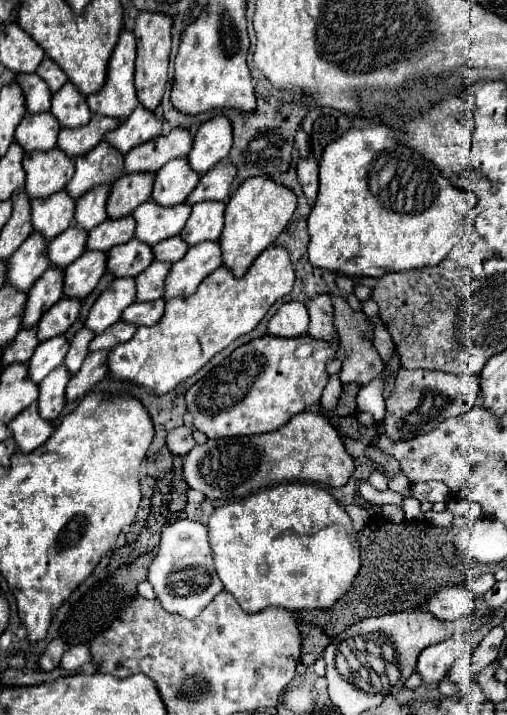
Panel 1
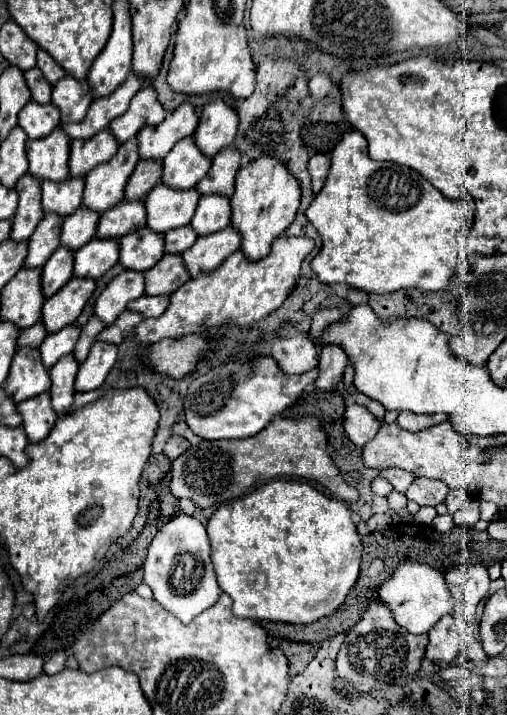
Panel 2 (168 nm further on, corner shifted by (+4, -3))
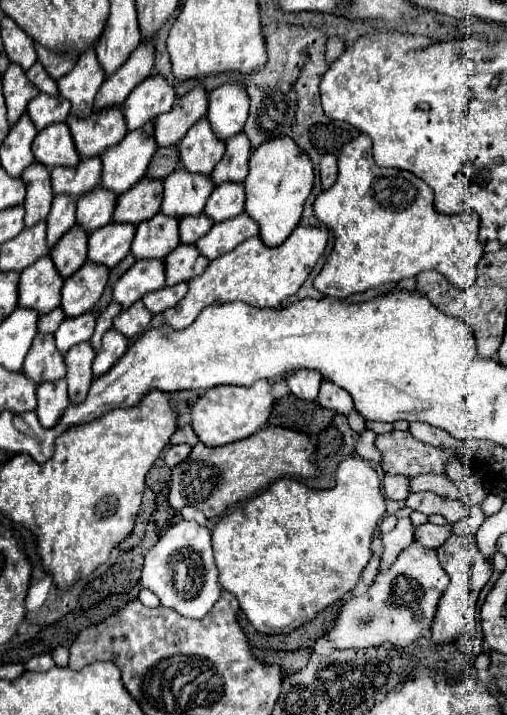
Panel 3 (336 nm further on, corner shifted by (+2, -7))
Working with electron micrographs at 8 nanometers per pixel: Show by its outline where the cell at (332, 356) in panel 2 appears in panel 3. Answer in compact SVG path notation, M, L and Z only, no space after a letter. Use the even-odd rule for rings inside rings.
M322 382L320 386L320 394L318 394L318 402L324 406L324 408L330 408L334 412L340 412L342 416L350 416L350 412L354 410L354 404L352 404L352 398L350 394L346 394L346 390L342 390L340 386L332 384L332 382Z

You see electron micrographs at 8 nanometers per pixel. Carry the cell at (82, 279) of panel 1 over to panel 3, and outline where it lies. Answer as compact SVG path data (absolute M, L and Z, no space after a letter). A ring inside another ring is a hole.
M110 222L88 238L88 260L114 268L130 252L136 226Z

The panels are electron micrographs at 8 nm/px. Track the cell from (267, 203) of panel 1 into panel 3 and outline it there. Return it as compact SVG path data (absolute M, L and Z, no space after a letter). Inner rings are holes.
M278 136L258 146L250 156L246 186L246 214L260 226L260 238L266 246L280 246L298 226L304 202L314 186L314 166L310 156L298 148L292 138Z

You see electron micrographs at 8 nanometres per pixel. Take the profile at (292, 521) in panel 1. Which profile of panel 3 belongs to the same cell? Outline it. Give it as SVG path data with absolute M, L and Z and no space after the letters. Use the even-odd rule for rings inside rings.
M346 458L340 468L338 468L338 484L332 488L332 490L312 490L308 488L306 484L294 480L294 478L282 478L282 480L276 480L270 488L266 488L264 492L260 492L258 496L246 500L242 506L238 506L234 512L230 512L228 516L224 516L218 526L214 528L212 532L212 546L214 546L214 558L216 558L216 566L218 566L218 582L224 590L232 592L238 602L240 602L240 608L242 612L246 614L246 618L250 620L250 624L258 630L258 632L264 632L264 634L288 634L292 630L296 630L298 626L314 620L314 616L318 612L322 612L324 608L328 608L330 604L334 604L336 600L344 598L346 594L350 594L360 576L362 576L362 570L366 568L368 560L372 558L372 550L370 550L370 542L372 542L372 536L374 536L374 530L378 526L378 520L382 520L386 514L386 496L382 492L382 482L380 482L380 476L376 472L376 468L360 458Z

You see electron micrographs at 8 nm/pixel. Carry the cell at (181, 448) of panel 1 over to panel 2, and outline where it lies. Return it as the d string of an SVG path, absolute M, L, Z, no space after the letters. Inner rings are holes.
M170 436L170 440L166 442L166 448L164 448L164 454L170 458L170 460L176 460L180 454L184 454L186 450L190 448L190 442L182 436Z

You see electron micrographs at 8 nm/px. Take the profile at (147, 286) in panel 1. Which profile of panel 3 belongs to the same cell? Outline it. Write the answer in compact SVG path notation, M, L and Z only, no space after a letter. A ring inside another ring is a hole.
M180 244L166 256L166 286L176 286L178 282L192 280L194 276L202 274L208 264L210 262L198 254L196 244Z

